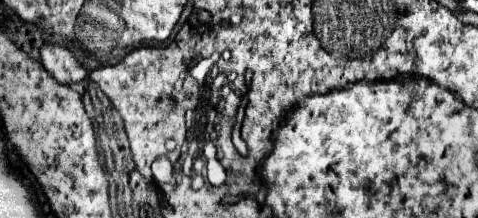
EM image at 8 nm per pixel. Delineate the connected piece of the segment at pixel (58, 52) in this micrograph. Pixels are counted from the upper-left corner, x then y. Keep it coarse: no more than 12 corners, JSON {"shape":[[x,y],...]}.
{"shape":[[42,46],[44,68],[60,84],[80,82],[88,70],[64,46]]}

